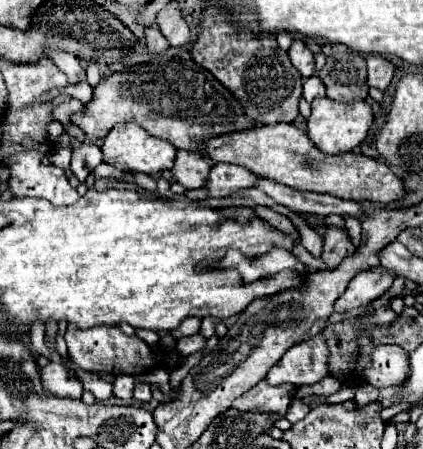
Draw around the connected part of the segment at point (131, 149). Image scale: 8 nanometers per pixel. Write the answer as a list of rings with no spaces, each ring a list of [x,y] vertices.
[[[117,124],[103,140],[103,162],[115,166],[123,172],[145,172],[145,174],[157,174],[163,170],[171,170],[175,162],[177,148],[173,148],[169,142],[153,138],[145,134],[137,124]]]

